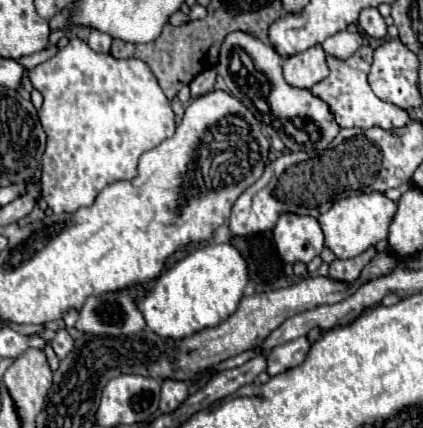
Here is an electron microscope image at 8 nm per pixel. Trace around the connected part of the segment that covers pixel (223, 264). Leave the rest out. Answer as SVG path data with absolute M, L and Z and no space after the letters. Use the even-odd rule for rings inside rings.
M210 243L194 249L184 259L166 269L138 303L138 311L144 315L146 327L160 337L190 337L190 333L220 325L226 317L230 317L242 299L246 283L248 269L238 249L230 243Z

